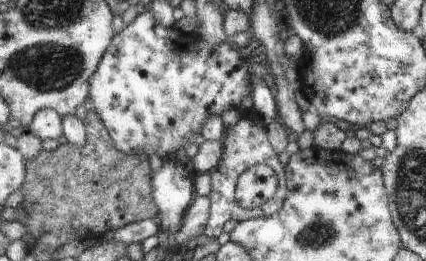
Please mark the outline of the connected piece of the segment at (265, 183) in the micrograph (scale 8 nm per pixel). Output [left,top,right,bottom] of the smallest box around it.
[235,165,276,208]

